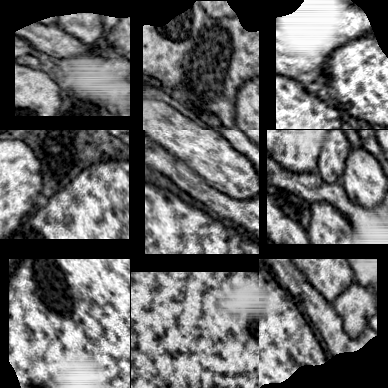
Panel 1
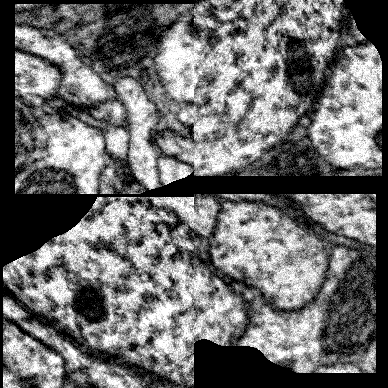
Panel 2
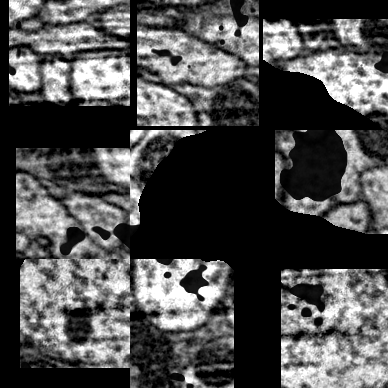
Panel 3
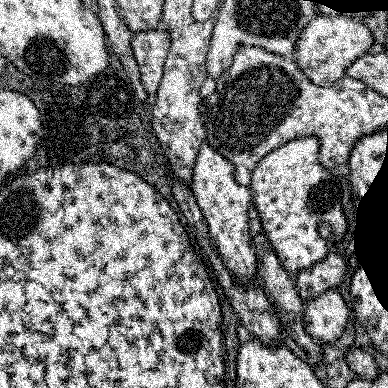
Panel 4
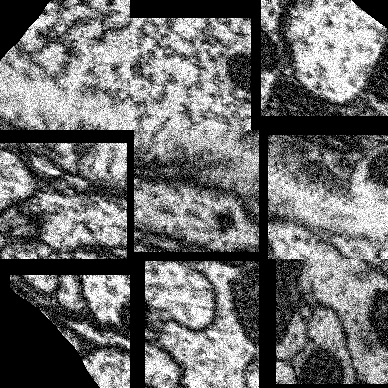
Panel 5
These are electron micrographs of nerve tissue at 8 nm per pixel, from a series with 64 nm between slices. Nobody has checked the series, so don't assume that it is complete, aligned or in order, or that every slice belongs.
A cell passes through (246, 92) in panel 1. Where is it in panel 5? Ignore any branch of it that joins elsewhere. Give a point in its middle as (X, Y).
(122, 293)

